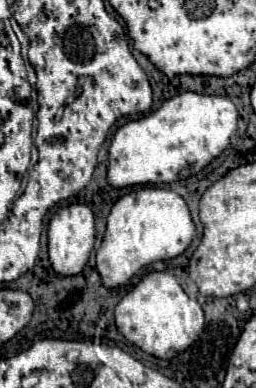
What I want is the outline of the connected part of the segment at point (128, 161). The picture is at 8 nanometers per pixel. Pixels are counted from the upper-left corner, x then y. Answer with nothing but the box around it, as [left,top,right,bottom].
[107,92,237,188]

